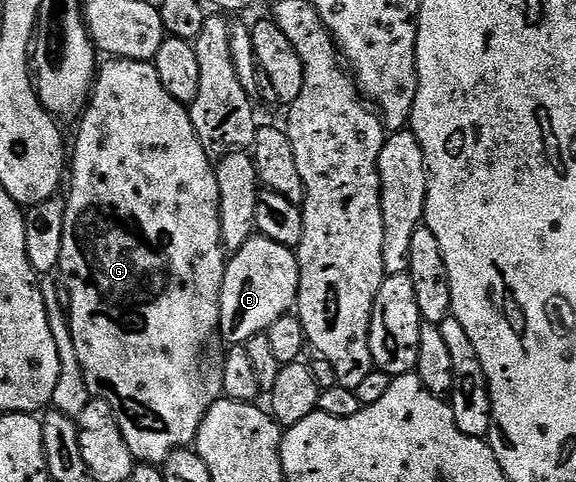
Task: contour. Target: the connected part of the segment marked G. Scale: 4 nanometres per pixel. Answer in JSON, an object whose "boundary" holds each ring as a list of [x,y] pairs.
{"boundary":[[[106,60],[96,71],[96,80],[93,83],[88,104],[79,118],[79,124],[81,126],[77,129],[77,142],[74,145],[72,142],[71,164],[67,169],[67,189],[69,185],[69,197],[66,196],[64,198],[66,215],[63,219],[62,255],[59,266],[59,273],[63,278],[63,287],[69,292],[67,302],[67,308],[69,308],[68,340],[75,347],[75,355],[79,355],[79,363],[83,367],[83,375],[85,376],[85,382],[87,383],[90,394],[94,398],[106,401],[111,407],[111,411],[119,423],[119,431],[123,435],[123,439],[127,443],[127,447],[131,451],[133,458],[147,465],[160,466],[161,462],[167,459],[167,455],[171,451],[184,449],[192,446],[196,442],[197,432],[203,423],[203,419],[207,415],[207,411],[218,401],[223,393],[221,380],[223,379],[223,363],[225,362],[225,358],[223,356],[223,348],[221,349],[222,342],[219,340],[219,330],[221,328],[221,288],[223,287],[223,279],[225,278],[227,250],[221,243],[220,193],[219,183],[216,182],[216,175],[214,173],[215,165],[209,154],[206,153],[205,148],[199,143],[197,132],[189,118],[188,108],[173,98],[171,91],[167,91],[167,87],[163,87],[163,79],[159,79],[159,71],[157,70],[156,64],[147,61]]]}

